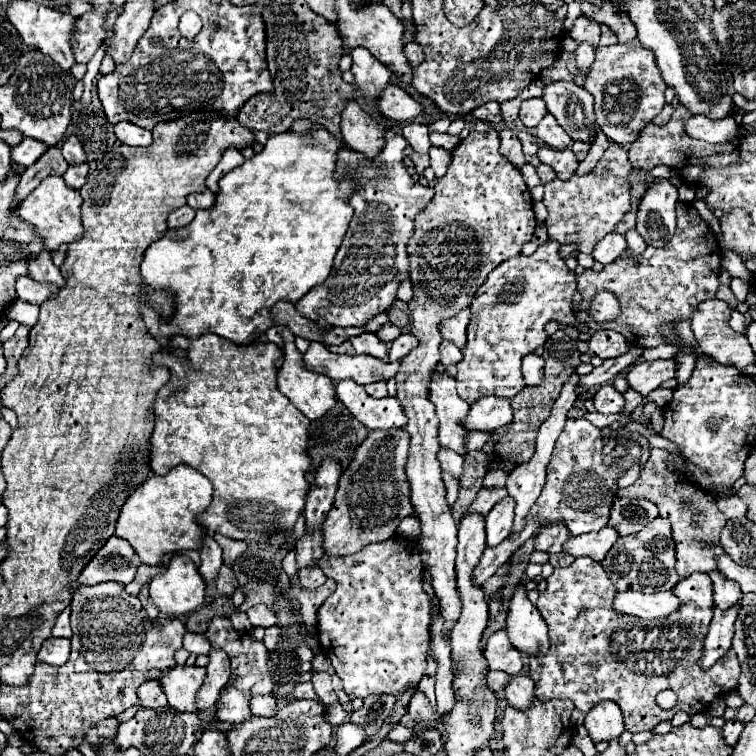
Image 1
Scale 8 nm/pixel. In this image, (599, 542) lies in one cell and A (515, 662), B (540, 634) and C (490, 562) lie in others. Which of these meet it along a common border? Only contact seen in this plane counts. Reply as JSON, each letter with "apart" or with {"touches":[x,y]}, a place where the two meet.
{"A":"apart","B":"apart","C":{"touches":[589,532]}}

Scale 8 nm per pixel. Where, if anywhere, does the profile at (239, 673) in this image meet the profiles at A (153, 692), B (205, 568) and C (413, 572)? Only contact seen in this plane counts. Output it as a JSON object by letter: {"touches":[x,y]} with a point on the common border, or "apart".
{"A":"apart","B":"apart","C":"apart"}

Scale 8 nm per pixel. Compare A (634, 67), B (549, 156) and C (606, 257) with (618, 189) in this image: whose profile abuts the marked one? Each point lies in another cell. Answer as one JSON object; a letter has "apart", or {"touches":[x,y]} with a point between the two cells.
{"A":{"touches":[619,144]},"B":{"touches":[564,179]},"C":{"touches":[599,240]}}

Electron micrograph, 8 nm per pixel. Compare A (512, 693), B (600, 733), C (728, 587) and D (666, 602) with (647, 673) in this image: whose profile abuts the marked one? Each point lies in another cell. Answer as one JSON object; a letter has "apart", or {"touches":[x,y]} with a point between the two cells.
{"A":{"touches":[534,686]},"B":{"touches":[616,704]},"C":{"touches":[712,589]},"D":{"touches":[645,618]}}

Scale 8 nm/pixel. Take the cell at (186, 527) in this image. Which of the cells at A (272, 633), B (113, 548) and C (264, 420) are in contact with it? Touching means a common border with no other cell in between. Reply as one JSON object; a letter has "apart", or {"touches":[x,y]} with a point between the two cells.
{"A":"apart","B":{"touches":[129,545]},"C":{"touches":[205,477]}}

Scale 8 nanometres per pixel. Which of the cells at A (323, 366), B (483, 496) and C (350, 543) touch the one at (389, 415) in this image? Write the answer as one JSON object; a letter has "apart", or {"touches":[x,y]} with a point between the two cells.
{"A":{"touches":[350,379]},"B":"apart","C":{"touches":[387,428]}}

